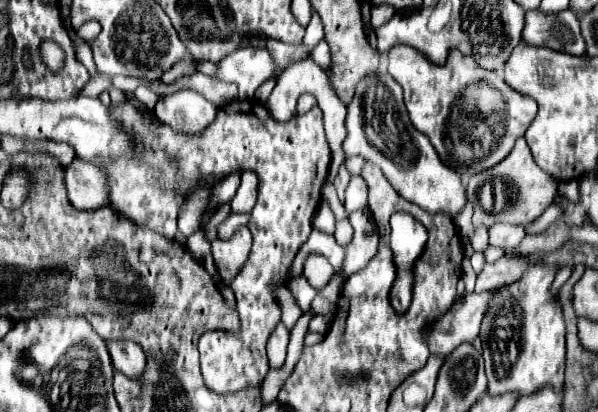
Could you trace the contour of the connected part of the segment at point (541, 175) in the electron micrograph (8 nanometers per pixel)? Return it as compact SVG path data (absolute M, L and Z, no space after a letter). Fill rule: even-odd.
M522 136L522 138L516 140L512 152L510 152L500 164L496 164L496 166L490 168L490 170L484 170L484 172L480 172L480 174L474 174L474 176L470 178L470 182L468 182L468 196L470 196L472 200L476 200L476 208L474 208L474 218L472 218L472 222L474 222L474 226L482 226L482 224L484 224L484 226L492 226L494 222L510 222L510 224L534 222L534 220L550 206L550 202L554 200L556 192L558 192L558 180L552 178L548 172L544 172L544 170L536 164L536 160L534 160L534 156L532 156L532 150L528 148L528 144L526 144L526 140L524 140L524 136ZM494 178L502 178L502 180L506 182L506 186L510 186L514 204L512 204L508 210L500 212L498 216L492 216L492 220L486 220L486 218L482 218L482 208L480 208L480 204L478 204L478 198L476 198L476 190L480 188L480 184L484 184L486 180L494 180Z

